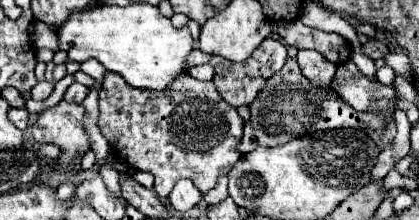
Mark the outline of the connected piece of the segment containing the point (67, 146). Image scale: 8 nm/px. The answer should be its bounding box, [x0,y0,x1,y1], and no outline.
[33,101,91,171]

